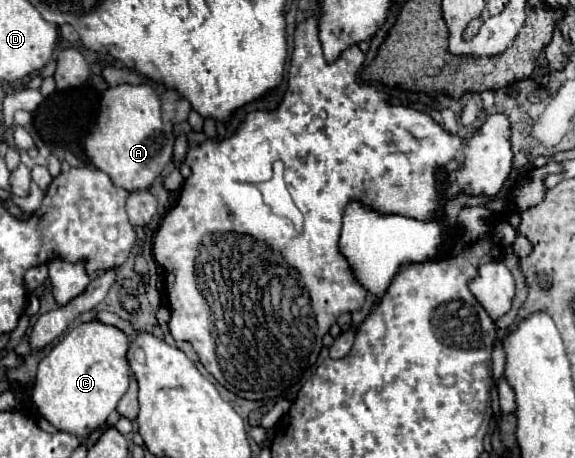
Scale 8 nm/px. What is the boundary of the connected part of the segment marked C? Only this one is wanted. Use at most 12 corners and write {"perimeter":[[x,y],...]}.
{"perimeter":[[93,319],[39,363],[31,393],[89,437],[129,387],[129,337]]}

